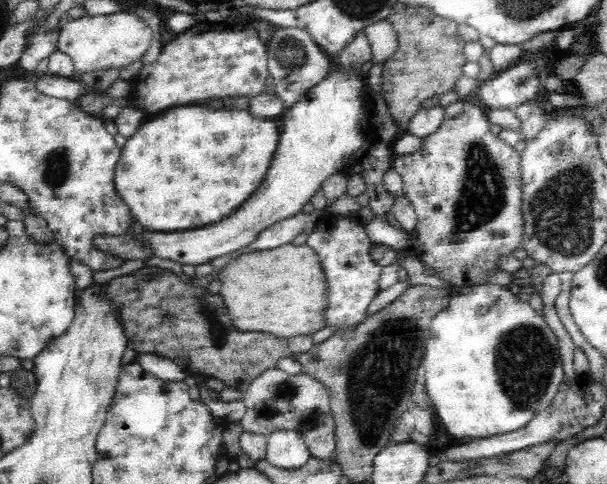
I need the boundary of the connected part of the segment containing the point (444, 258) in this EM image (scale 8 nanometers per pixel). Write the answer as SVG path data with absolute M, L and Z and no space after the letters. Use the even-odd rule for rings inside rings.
M464 103L462 112L452 118L445 118L442 124L436 129L436 132L425 136L421 140L421 147L412 154L395 155L392 161L392 169L398 172L402 177L403 194L414 207L416 211L417 223L414 230L416 234L416 242L413 246L413 256L417 256L422 266L428 266L434 270L435 276L442 278L444 282L448 283L449 289L454 290L460 286L480 286L482 285L482 276L486 272L494 270L501 270L498 267L498 262L502 256L510 256L513 250L520 250L520 238L522 238L522 225L521 220L521 202L522 202L522 183L521 183L521 164L520 152L516 151L513 146L508 145L501 140L498 135L494 135L490 131L490 119L486 108L481 104Z

